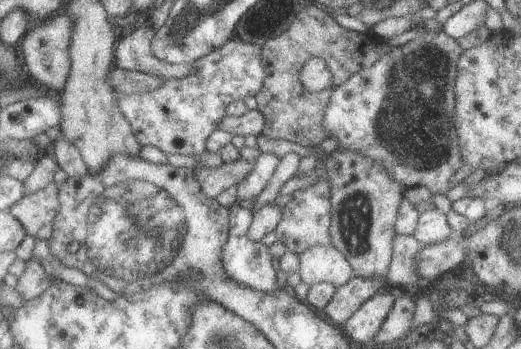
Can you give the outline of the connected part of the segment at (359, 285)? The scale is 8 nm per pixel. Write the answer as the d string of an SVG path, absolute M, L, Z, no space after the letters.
M359 276L351 277L345 284L334 289L332 297L323 310L333 324L340 326L371 296L389 285L386 278L365 280Z

